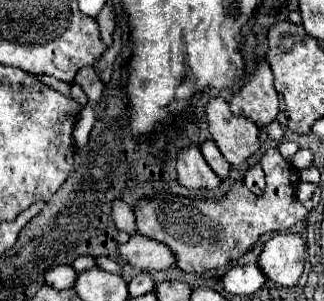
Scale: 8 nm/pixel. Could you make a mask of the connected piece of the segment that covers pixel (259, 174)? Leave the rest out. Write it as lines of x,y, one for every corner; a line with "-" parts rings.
259,163
251,165
251,169
249,169
247,177
245,177
245,185
247,185
249,191
255,193
257,197
263,195
263,191
265,191
265,173
263,173
263,169
261,169

